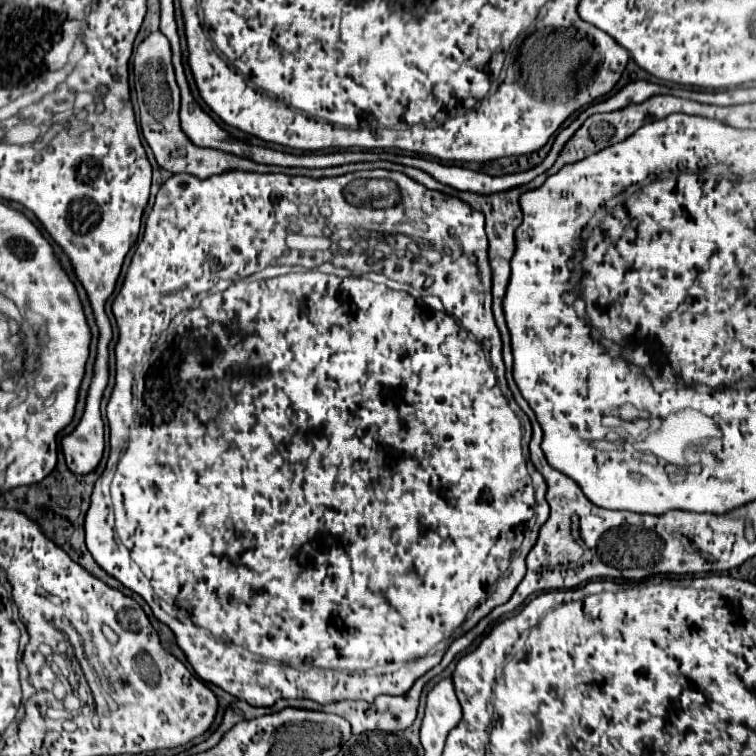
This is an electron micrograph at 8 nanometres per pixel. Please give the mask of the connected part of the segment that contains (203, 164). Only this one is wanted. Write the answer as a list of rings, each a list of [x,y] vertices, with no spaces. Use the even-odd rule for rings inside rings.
[[[161,31],[151,33],[133,55],[133,75],[135,75],[135,91],[139,101],[139,125],[145,141],[149,143],[157,165],[167,169],[169,173],[189,173],[197,179],[207,179],[213,175],[221,175],[227,171],[259,171],[259,173],[283,173],[283,167],[275,165],[259,165],[249,159],[231,157],[229,153],[219,153],[213,149],[195,149],[183,131],[179,129],[179,87],[175,83],[175,73],[171,65],[171,47],[167,37]]]

